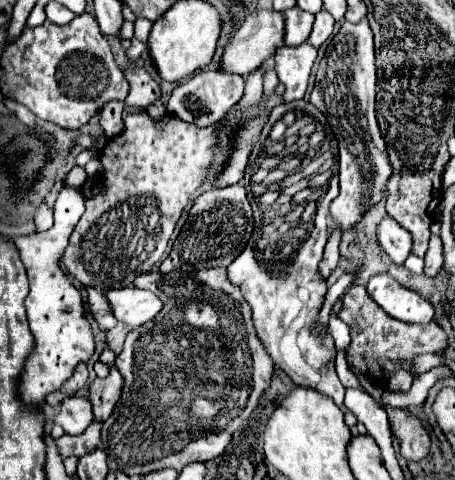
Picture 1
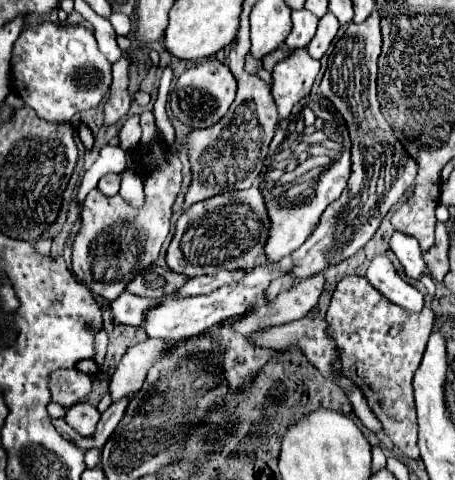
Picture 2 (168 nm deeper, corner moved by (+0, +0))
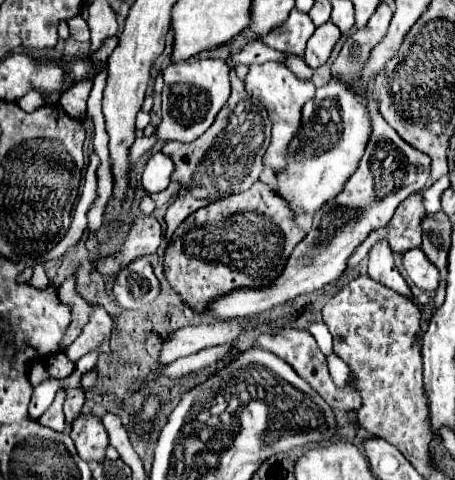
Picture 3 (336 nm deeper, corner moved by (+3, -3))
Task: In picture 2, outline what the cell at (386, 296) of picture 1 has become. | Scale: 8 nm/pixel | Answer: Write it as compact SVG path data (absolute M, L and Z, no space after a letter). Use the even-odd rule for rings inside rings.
M376 256L370 262L366 278L390 302L394 302L402 308L408 308L408 310L422 310L424 308L424 296L414 286L410 286L408 282L404 282L398 276L396 268L392 266L392 262L386 256Z

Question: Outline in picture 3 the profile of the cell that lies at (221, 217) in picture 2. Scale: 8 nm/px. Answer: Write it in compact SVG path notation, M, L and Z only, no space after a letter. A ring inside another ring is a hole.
M257 181L245 193L229 195L191 213L175 229L165 251L165 277L193 311L201 311L201 307L205 307L205 303L213 299L213 295L225 295L225 291L233 291L233 287L261 287L269 283L269 279L275 279L277 271L281 271L281 267L285 265L287 255L303 237L305 231L301 231L295 223L287 203L273 191L273 187Z

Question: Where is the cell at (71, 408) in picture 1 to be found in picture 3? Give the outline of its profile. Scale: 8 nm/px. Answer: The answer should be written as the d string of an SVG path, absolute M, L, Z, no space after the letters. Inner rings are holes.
M77 415L71 423L71 439L75 441L77 453L83 461L101 461L105 457L109 439L99 417Z

